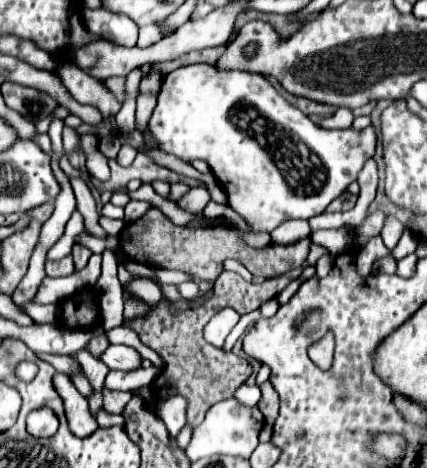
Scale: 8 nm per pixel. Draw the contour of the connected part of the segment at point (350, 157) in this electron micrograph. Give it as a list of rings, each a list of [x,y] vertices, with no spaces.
[[[209,64],[183,66],[183,68],[177,68],[177,70],[173,70],[171,74],[165,76],[163,86],[161,86],[161,94],[159,94],[159,100],[157,100],[157,106],[155,106],[155,110],[153,110],[151,118],[149,118],[149,128],[151,128],[153,136],[159,142],[159,150],[169,152],[169,154],[175,154],[175,156],[179,156],[185,162],[191,162],[191,160],[197,160],[199,158],[199,160],[205,160],[209,164],[211,172],[215,174],[215,178],[219,180],[221,188],[227,194],[227,204],[241,216],[241,220],[245,220],[245,224],[249,226],[249,232],[273,232],[279,224],[283,224],[287,220],[293,220],[293,218],[313,218],[313,216],[321,214],[335,198],[339,198],[347,190],[347,186],[351,182],[357,180],[357,174],[361,172],[363,164],[375,154],[375,146],[377,146],[375,126],[367,126],[361,132],[355,130],[355,128],[347,128],[347,130],[325,130],[325,128],[313,124],[311,118],[307,118],[301,110],[293,108],[273,88],[273,84],[265,76],[249,74],[249,72],[239,72],[239,70],[235,70],[235,72],[219,72],[213,66],[209,66]]]

